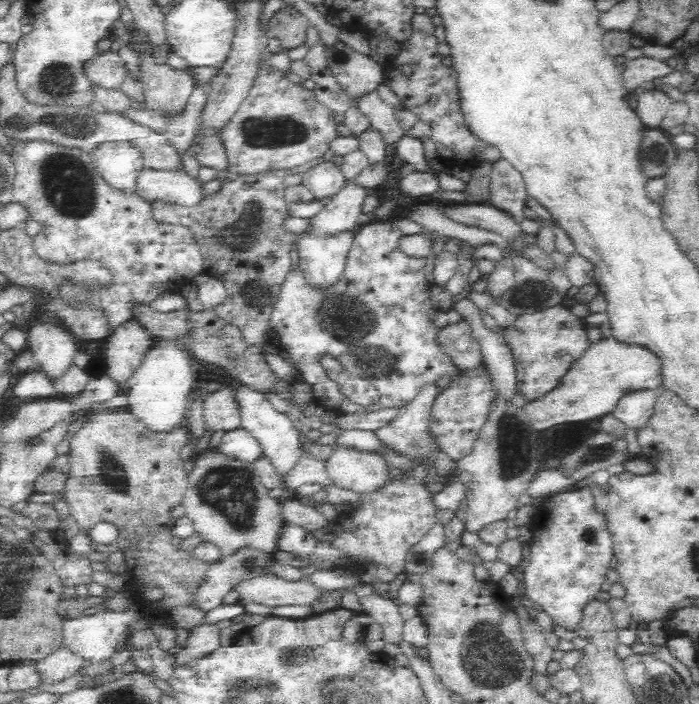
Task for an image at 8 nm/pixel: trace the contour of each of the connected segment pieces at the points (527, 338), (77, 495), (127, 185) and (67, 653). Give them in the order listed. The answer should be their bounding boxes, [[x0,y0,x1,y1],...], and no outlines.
[[502,303,592,403],[62,408,209,614],[89,142,143,192],[37,642,91,684]]

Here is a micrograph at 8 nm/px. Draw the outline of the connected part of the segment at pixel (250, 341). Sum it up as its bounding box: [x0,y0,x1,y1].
[152,163,308,346]

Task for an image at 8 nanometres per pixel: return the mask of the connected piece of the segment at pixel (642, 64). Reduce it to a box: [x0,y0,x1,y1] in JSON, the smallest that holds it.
[622,53,674,92]

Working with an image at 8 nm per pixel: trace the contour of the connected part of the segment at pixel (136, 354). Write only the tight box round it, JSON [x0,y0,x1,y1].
[105,319,155,384]

